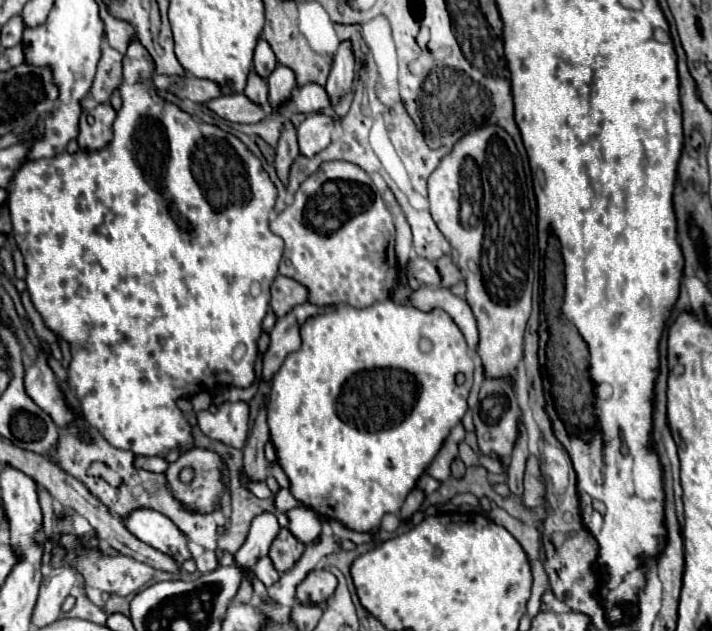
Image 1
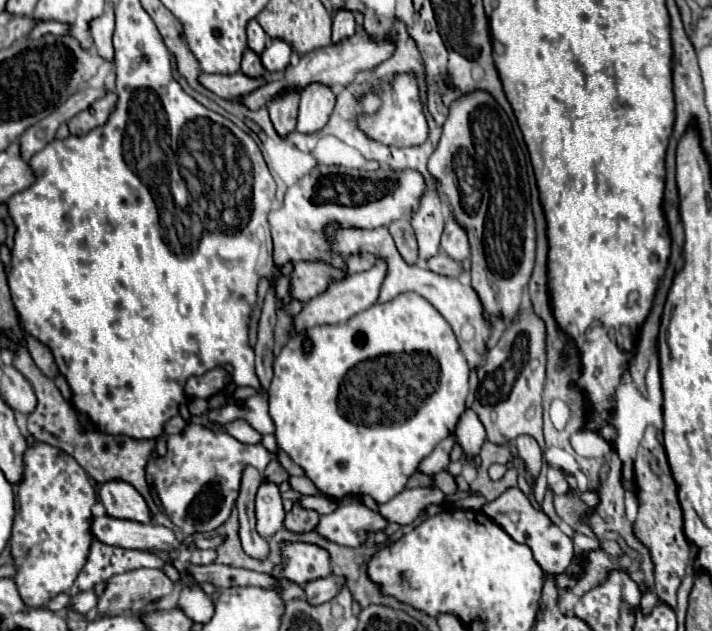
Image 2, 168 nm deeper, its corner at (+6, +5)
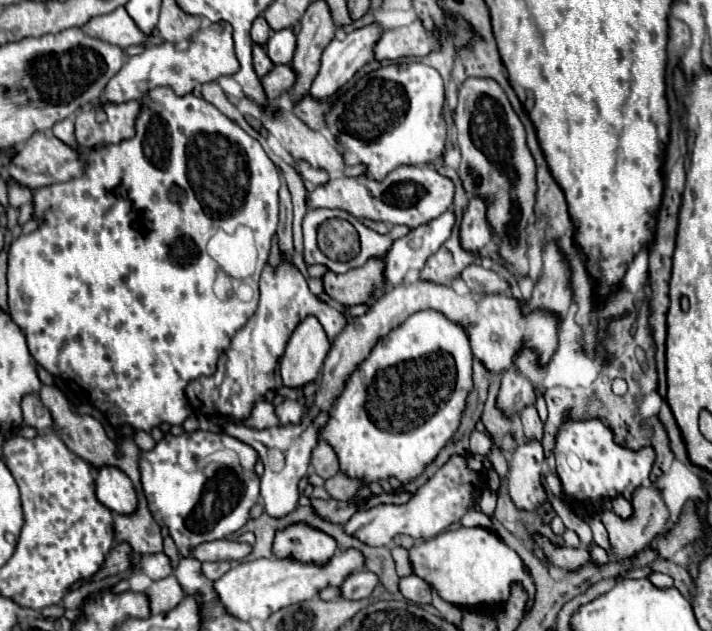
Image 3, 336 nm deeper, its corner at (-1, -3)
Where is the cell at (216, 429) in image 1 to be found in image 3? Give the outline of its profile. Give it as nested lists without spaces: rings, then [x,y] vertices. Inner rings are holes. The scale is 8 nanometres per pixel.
[[[284,399],[280,405],[276,405],[276,417],[278,417],[278,425],[280,427],[298,423],[300,417],[302,417],[302,405],[298,401]]]

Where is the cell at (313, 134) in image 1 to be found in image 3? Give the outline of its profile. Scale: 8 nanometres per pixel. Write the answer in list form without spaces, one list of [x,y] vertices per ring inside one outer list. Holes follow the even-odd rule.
[[[370,25],[370,27],[348,33],[344,41],[332,39],[330,45],[322,53],[322,65],[320,65],[320,71],[318,71],[318,75],[312,83],[310,97],[316,99],[316,101],[324,101],[324,99],[330,99],[332,95],[336,95],[338,89],[344,87],[360,67],[364,67],[366,63],[370,63],[374,59],[372,47],[374,47],[378,37],[380,37],[380,25]]]

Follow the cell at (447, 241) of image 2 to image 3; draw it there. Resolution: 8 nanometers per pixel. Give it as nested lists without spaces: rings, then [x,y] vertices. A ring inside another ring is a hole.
[[[474,197],[464,209],[460,223],[460,245],[464,251],[478,253],[490,241],[490,227],[486,223],[486,205]]]

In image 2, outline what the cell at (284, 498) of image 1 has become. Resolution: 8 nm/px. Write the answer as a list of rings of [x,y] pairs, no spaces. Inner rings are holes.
[[[301,497],[299,499],[303,503],[303,507],[311,507],[315,511],[319,511],[321,515],[325,513],[333,513],[337,509],[337,503],[329,497]]]

